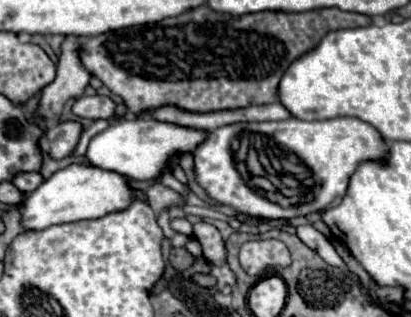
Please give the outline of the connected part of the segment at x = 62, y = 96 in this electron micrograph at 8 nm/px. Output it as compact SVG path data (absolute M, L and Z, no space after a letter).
M77 37L65 39L57 65L57 77L41 91L35 115L43 121L59 121L63 105L73 97L81 97L89 85L91 75L89 71L83 71L79 55L75 55L75 43L79 43Z

